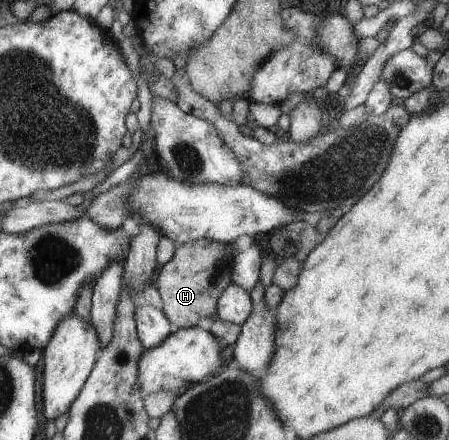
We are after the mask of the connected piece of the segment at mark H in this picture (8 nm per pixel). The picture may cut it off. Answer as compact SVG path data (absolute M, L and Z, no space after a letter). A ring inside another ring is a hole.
M197 239L178 245L173 258L157 270L155 281L163 299L162 311L175 324L175 330L195 327L217 315L218 298L233 283L230 269L235 243Z

